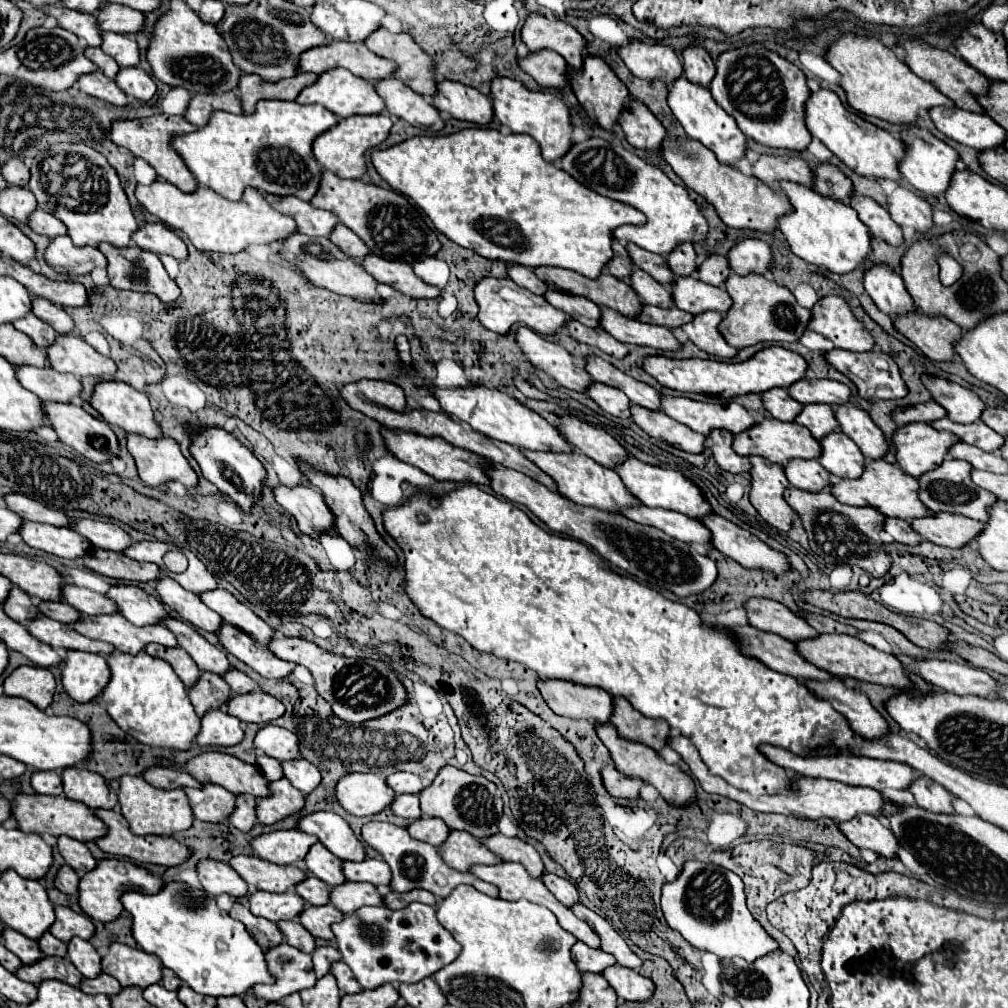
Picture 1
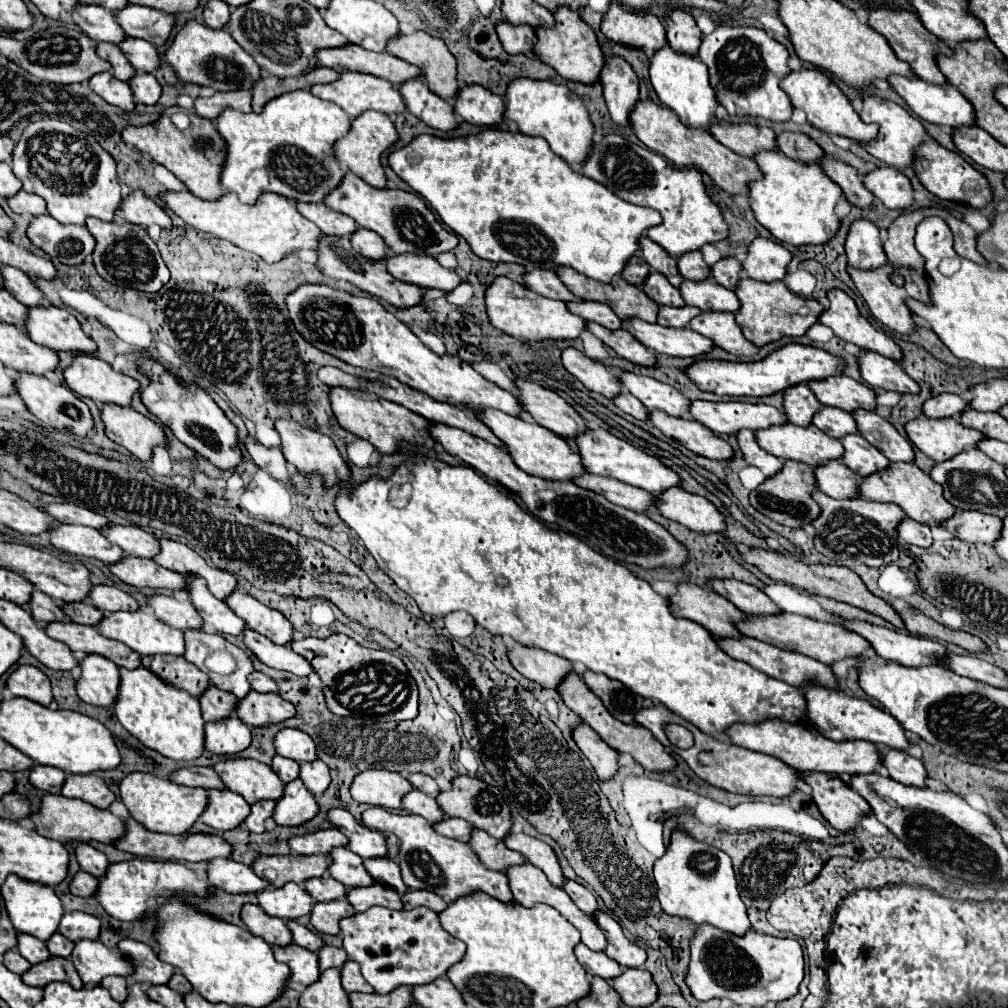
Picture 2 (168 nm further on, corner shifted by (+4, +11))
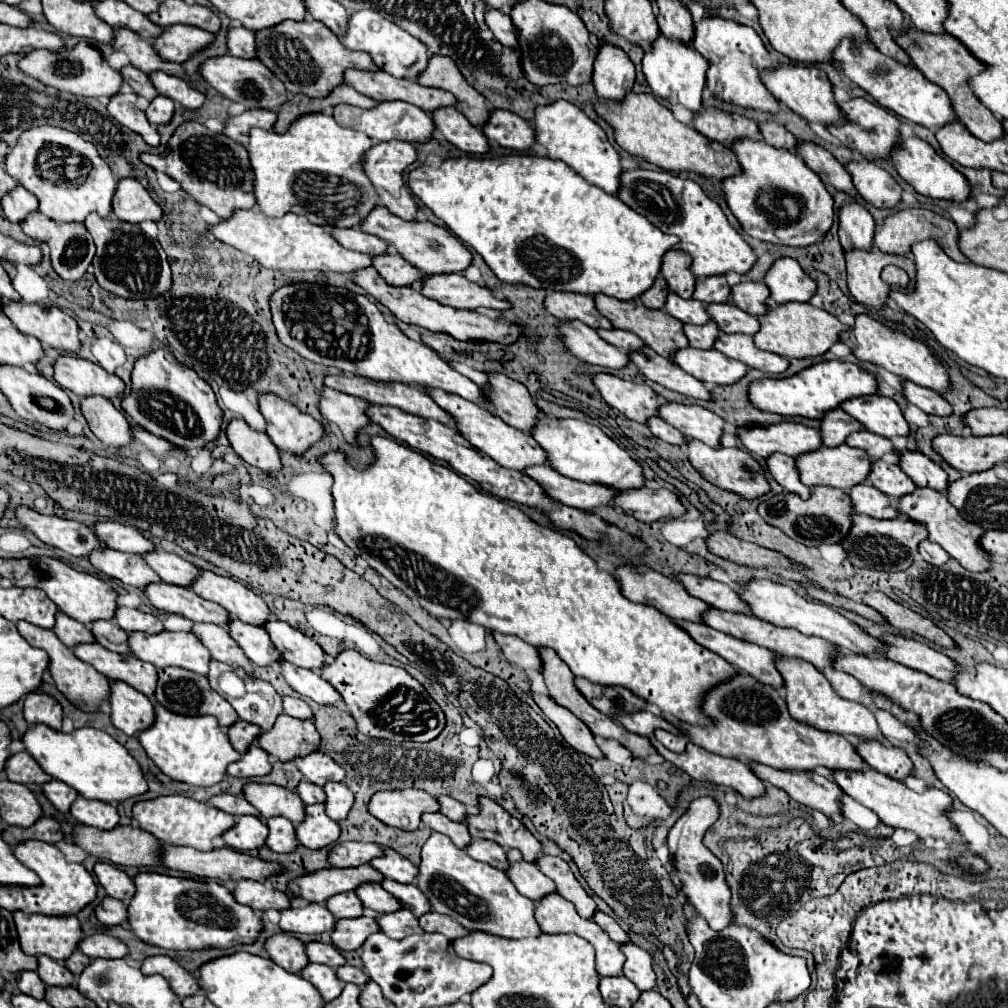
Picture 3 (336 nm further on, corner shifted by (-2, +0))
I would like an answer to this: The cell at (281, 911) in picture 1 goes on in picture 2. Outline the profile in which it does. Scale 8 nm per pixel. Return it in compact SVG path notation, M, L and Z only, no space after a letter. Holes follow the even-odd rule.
M285 884L281 888L265 888L261 892L257 892L257 900L259 906L265 910L265 914L269 916L277 916L283 920L293 920L299 916L305 916L311 912L311 906L315 904L315 900L305 892L305 888L301 888L301 884Z

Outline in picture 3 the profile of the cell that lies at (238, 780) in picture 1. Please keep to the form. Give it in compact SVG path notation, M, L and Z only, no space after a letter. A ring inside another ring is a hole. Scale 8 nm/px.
M249 783L245 787L245 797L265 819L281 815L293 821L293 825L299 825L305 819L305 805L297 791L277 785Z

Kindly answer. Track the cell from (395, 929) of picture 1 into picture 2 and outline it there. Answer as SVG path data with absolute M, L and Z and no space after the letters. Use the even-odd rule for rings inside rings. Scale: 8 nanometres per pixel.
M371 906L369 910L361 914L353 914L347 918L341 918L339 922L341 936L343 936L343 948L349 956L349 960L355 960L361 966L363 978L373 986L377 994L391 992L393 988L405 984L405 986L415 986L415 984L429 984L437 976L445 976L447 968L453 966L461 956L465 954L465 944L457 938L453 938L449 932L443 930L437 912L419 906L413 910L389 910L383 906Z

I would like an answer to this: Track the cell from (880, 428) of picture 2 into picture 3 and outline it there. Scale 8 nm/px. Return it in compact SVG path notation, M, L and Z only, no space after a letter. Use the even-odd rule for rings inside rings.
M903 451L903 459L899 459L899 467L915 481L917 487L929 487L935 491L947 491L947 473L935 465L929 457L917 451Z

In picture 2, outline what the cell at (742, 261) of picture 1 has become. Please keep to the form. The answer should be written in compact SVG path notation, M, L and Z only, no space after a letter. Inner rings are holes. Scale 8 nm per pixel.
M757 236L747 250L747 258L741 262L743 272L755 280L783 280L785 268L791 262L791 252L781 244Z

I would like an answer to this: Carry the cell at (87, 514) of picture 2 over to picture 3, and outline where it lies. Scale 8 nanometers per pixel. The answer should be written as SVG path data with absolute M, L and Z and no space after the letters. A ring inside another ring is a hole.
M103 521L95 525L95 533L99 535L99 539L103 543L107 543L107 547L123 551L123 553L151 553L155 551L155 543L149 541L147 537L143 537L143 533L135 527L123 525L123 523L115 523L115 521Z

